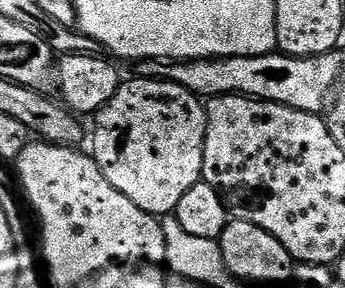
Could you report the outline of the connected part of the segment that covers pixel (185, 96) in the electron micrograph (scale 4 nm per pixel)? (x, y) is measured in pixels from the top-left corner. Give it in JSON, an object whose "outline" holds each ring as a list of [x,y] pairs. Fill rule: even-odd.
{"outline":[[[133,78],[119,83],[116,94],[93,117],[94,149],[92,155],[104,178],[124,194],[140,210],[150,216],[169,217],[176,210],[180,198],[202,180],[204,166],[204,138],[206,137],[206,104],[193,92],[181,88],[171,80]]]}

